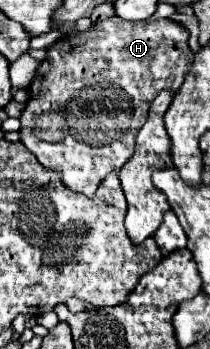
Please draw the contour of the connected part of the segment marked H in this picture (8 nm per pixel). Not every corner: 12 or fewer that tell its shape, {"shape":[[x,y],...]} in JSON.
{"shape":[[170,18],[46,50],[22,144],[92,196],[194,52]]}

